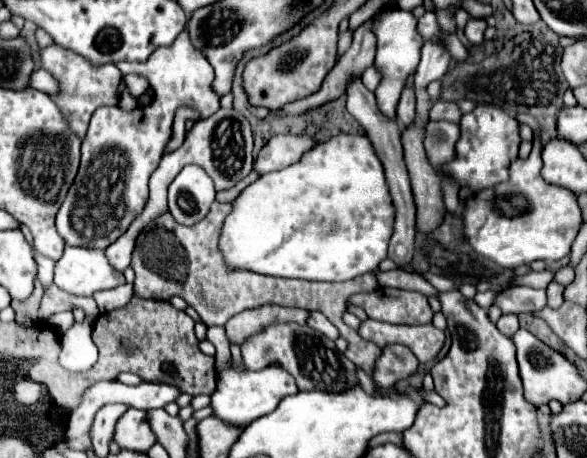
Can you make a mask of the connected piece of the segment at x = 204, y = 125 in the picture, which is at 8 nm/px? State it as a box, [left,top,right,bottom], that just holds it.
[105,108,253,272]

